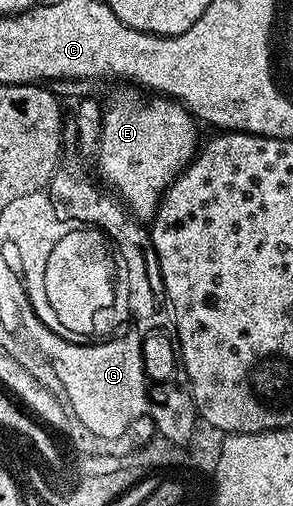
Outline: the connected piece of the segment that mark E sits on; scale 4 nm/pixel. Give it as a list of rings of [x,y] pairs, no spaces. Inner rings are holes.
[[[122,93],[105,106],[96,158],[103,179],[127,209],[138,219],[150,219],[162,201],[166,186],[181,175],[198,152],[200,125],[179,101],[161,95],[145,101],[143,94],[138,93]]]

